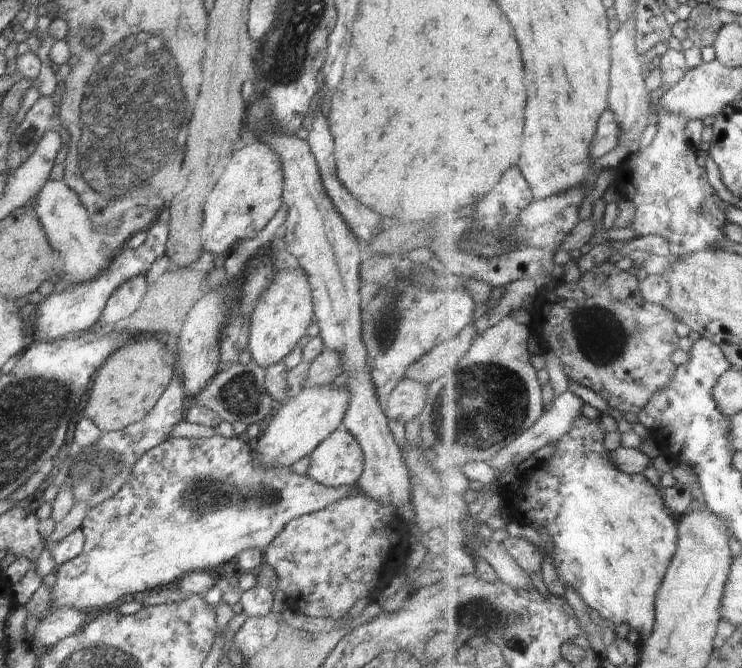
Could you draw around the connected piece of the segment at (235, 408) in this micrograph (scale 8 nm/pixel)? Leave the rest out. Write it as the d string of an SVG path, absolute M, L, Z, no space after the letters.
M254 361L248 364L232 364L228 370L216 373L214 378L196 394L190 398L188 406L199 404L214 410L221 420L244 422L244 424L257 424L263 426L278 407L265 387L265 371Z

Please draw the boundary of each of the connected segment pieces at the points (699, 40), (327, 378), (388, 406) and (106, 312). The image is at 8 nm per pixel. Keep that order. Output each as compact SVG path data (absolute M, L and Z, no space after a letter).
M704 3L693 9L688 20L688 37L693 41L694 46L700 48L715 46L720 30L725 25L718 9L712 4Z
M324 349L320 356L310 363L306 380L304 380L304 389L312 388L312 386L326 386L331 384L344 371L340 354Z
M403 378L388 395L383 406L387 420L403 425L418 418L426 406L426 387L416 380Z
M140 274L114 290L99 318L100 324L105 329L128 318L138 309L148 287L146 276L147 274Z

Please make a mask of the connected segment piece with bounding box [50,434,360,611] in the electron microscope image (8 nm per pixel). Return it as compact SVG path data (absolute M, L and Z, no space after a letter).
M236 436L170 437L142 455L130 472L130 480L118 490L118 494L89 510L80 527L85 536L83 551L76 558L57 566L54 571L57 580L52 586L50 608L105 610L108 604L137 595L138 592L158 591L190 572L226 564L244 550L265 549L290 520L359 493L357 486L318 484L307 474L292 472L290 466L262 466L260 458L248 443Z

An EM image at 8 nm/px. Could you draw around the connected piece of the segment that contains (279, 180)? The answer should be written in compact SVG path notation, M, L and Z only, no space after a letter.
M252 142L230 158L222 174L206 194L203 209L202 250L228 257L242 240L255 238L276 212L284 207L284 175L280 157L268 144Z

